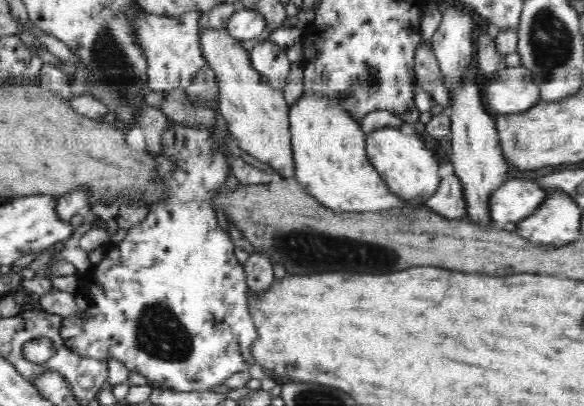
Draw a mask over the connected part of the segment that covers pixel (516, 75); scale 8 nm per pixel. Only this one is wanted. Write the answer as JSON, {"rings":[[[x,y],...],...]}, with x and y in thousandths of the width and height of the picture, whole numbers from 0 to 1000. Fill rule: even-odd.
{"rings":[[[896,160],[868,165],[848,177],[841,192],[844,202],[830,217],[830,246],[844,276],[890,278],[928,249],[923,209]]]}

